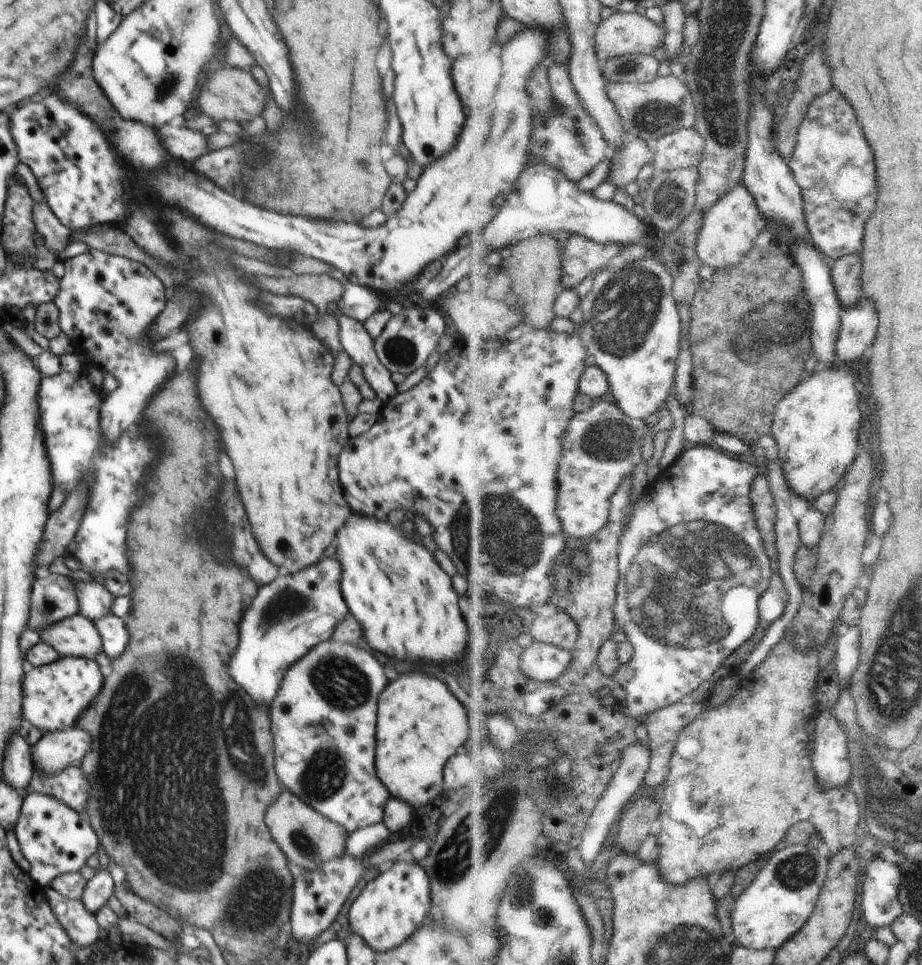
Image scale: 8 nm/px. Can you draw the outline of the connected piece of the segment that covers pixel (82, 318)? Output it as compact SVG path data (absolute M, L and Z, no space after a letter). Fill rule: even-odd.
M90 249L84 254L66 259L64 266L65 271L60 280L60 290L53 300L58 308L60 330L70 340L75 354L86 356L84 360L94 364L94 367L96 366L106 374L114 376L118 382L118 387L107 394L99 408L100 432L104 434L104 442L112 446L124 430L136 424L138 416L142 416L150 398L162 388L162 384L176 370L174 356L170 352L158 354L154 350L154 344L148 340L148 330L154 324L154 320L160 316L166 304L164 284L154 276L152 270L148 270L141 262L120 255L111 255L98 249Z

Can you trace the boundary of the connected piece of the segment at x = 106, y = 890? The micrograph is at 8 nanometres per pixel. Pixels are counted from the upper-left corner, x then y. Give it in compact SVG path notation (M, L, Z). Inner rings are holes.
M111 862L109 867L96 873L87 881L84 887L80 900L86 906L86 910L92 912L92 914L96 914L98 910L106 905L108 898L114 894L115 883L110 875L110 868L113 865Z

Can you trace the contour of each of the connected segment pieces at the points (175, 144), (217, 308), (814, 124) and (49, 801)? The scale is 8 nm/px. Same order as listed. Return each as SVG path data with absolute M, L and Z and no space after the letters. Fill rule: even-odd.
M160 128L158 134L162 136L168 152L172 156L178 156L180 160L194 160L208 152L208 137L202 132L190 130L190 128Z
M134 190L134 200L128 200L128 208L130 208L130 214L128 214L126 224L124 224L122 229L138 244L138 248L142 248L146 254L150 254L158 262L166 262L166 264L172 264L172 266L180 264L186 270L190 270L190 280L186 280L186 284L182 284L182 286L190 288L190 290L194 290L198 294L202 308L194 314L196 318L190 318L186 322L184 330L190 336L190 344L192 344L192 350L194 350L196 360L198 360L196 362L198 364L198 394L200 394L200 400L202 400L204 408L214 418L214 422L216 422L216 426L220 430L222 442L226 442L226 452L228 452L228 456L230 456L230 460L234 464L234 470L236 470L236 484L238 484L238 490L240 490L246 514L248 514L254 538L258 540L258 544L260 544L262 552L266 554L266 558L272 564L276 564L278 568L284 568L288 574L296 574L296 572L300 572L304 568L314 566L324 557L324 551L330 546L330 542L336 538L338 530L347 523L352 513L348 503L344 500L343 486L339 480L338 456L344 450L348 438L350 438L350 420L348 420L348 414L346 414L339 387L334 384L331 378L335 356L324 344L321 344L310 328L305 327L303 324L296 324L296 322L288 322L288 320L278 318L274 314L268 314L266 310L262 310L262 308L258 308L254 304L254 298L258 296L258 288L254 284L250 284L244 274L238 274L232 266L228 266L226 252L222 252L214 244L212 232L206 230L204 224L200 224L198 220L190 218L186 212L180 212L176 208L170 208L170 206L162 204L152 194L138 194L136 190Z
M840 90L814 100L801 124L796 152L789 161L805 192L806 218L811 241L835 261L864 252L866 224L876 212L880 184L872 144L856 116L854 106Z
M32 793L23 798L14 834L24 858L30 863L30 878L44 888L56 876L79 872L99 847L97 832L86 814L78 814L50 794Z

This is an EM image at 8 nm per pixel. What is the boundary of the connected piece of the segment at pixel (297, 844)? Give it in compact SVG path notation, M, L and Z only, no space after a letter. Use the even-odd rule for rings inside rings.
M288 789L282 790L276 802L266 810L266 826L270 828L276 844L280 846L294 870L316 870L322 862L336 856L344 856L349 833L344 826L322 816L310 805L294 796Z

